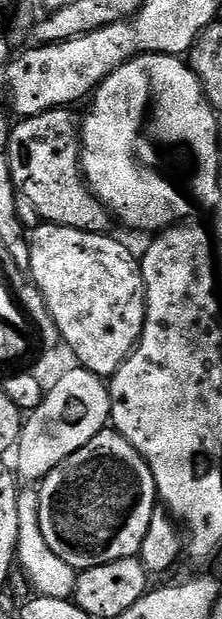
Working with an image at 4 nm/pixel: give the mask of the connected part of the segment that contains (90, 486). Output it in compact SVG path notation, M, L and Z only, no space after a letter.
M112 429L100 431L98 435L91 437L91 441L87 441L87 445L83 445L83 449L71 453L71 457L67 457L58 467L51 469L48 475L40 480L39 490L37 491L37 520L39 521L39 529L43 533L43 541L51 549L51 553L55 553L55 557L63 557L63 561L67 561L67 565L71 565L73 570L78 573L99 565L107 565L111 561L132 559L140 556L143 537L149 524L148 514L137 515L137 502L141 499L141 471L143 475L141 454L119 432Z

